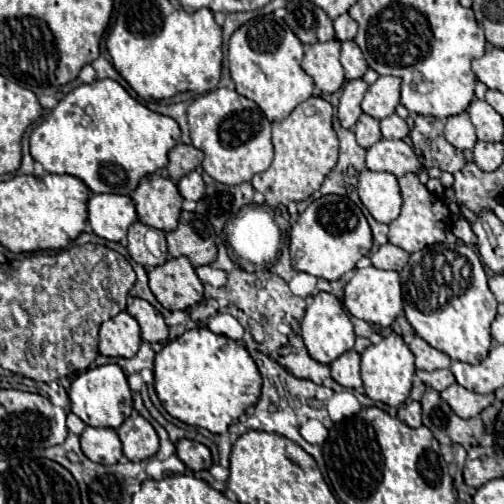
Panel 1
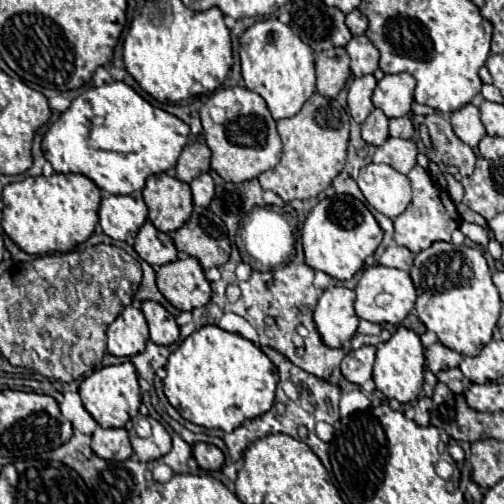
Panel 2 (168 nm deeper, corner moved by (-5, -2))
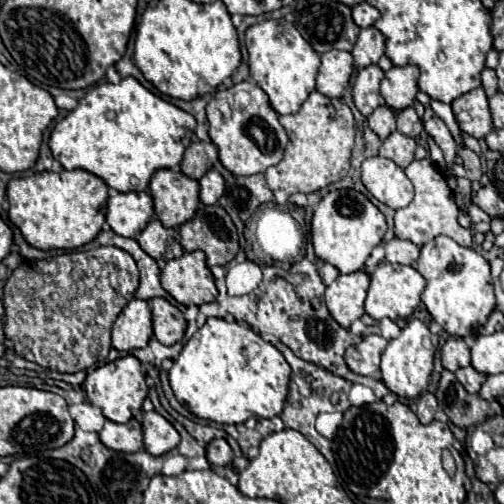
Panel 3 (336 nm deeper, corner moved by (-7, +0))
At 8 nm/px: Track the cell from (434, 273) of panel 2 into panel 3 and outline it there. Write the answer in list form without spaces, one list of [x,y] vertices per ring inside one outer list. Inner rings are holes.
[[[439,235],[421,247],[421,257],[417,259],[415,269],[427,281],[421,301],[425,303],[433,321],[437,321],[455,339],[477,337],[481,327],[487,323],[487,317],[495,309],[495,293],[487,259],[481,253]]]

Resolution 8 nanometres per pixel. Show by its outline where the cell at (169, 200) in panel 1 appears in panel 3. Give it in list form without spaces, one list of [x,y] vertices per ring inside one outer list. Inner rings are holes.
[[[159,169],[151,177],[149,193],[157,219],[163,227],[179,227],[189,221],[199,207],[199,183],[181,171]]]

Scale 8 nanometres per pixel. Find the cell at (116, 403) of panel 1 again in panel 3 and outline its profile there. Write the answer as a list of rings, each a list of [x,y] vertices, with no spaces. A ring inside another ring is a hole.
[[[133,355],[115,359],[111,363],[105,363],[105,365],[97,367],[97,369],[93,369],[91,373],[87,373],[85,391],[87,391],[89,403],[99,407],[101,413],[109,421],[127,423],[127,421],[131,421],[133,417],[139,415],[141,405],[143,405],[143,401],[147,397],[147,385],[145,385],[145,375],[141,371],[141,363]]]

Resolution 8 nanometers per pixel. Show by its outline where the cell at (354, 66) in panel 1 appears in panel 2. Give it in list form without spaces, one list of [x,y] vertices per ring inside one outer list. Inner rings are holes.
[[[365,35],[353,37],[345,49],[351,57],[351,71],[355,77],[373,73],[379,67],[379,51]]]

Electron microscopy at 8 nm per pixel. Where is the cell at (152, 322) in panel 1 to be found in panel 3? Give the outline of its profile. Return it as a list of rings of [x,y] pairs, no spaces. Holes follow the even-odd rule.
[[[149,299],[147,301],[153,313],[153,331],[159,343],[173,345],[183,339],[183,333],[187,329],[187,321],[183,313],[171,305],[167,299]]]

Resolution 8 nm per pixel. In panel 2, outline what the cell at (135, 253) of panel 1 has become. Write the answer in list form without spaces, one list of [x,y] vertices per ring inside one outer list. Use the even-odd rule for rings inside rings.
[[[147,221],[139,229],[133,247],[139,253],[139,257],[143,261],[149,261],[149,265],[153,265],[153,267],[159,267],[159,265],[165,265],[165,263],[171,263],[177,259],[177,249],[175,249],[171,237],[157,231],[151,221]]]

